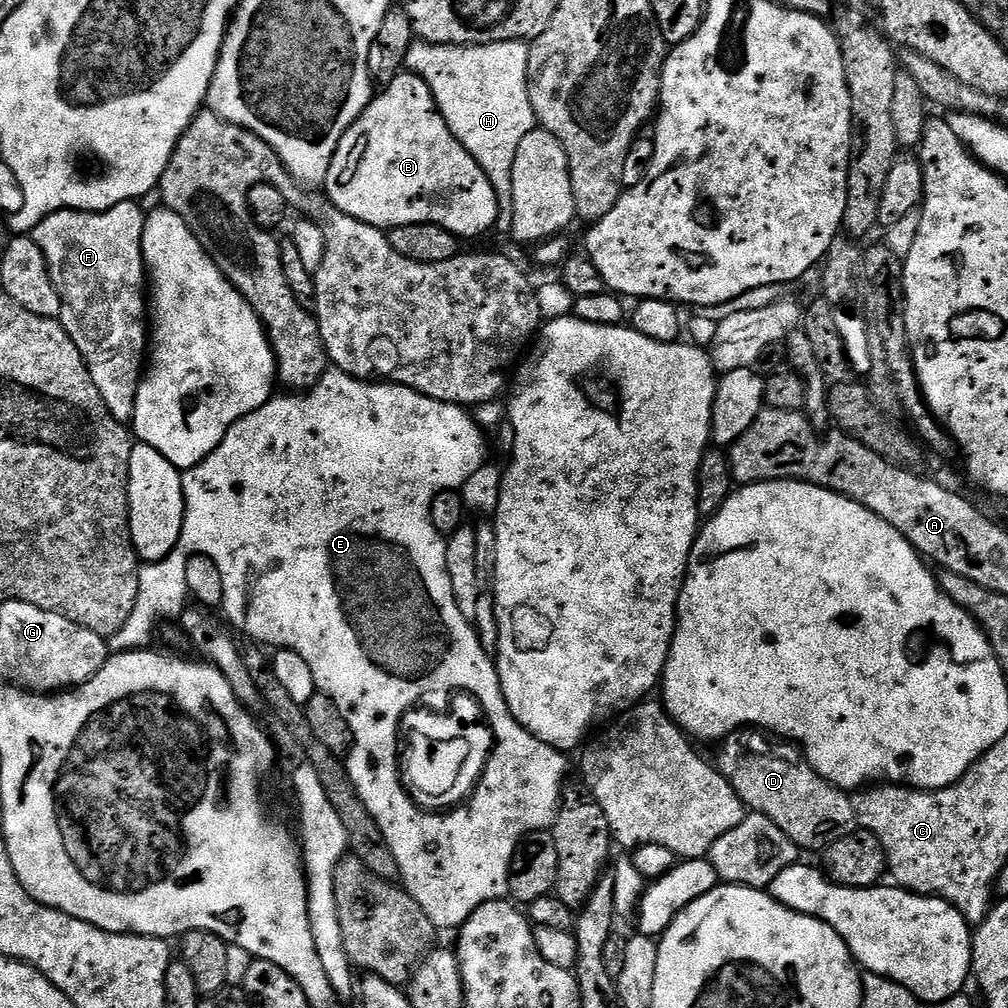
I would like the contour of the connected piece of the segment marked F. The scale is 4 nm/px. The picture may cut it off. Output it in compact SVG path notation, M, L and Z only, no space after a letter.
M127 200L101 212L73 212L64 208L42 218L30 233L30 239L46 258L50 278L58 290L60 325L70 334L74 346L78 346L108 412L122 425L127 425L134 414L138 386L146 368L146 269L142 250L146 212L140 206L135 200Z

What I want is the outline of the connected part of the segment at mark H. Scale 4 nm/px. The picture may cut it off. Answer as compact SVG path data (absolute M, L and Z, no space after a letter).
M522 40L493 44L426 44L414 42L404 59L404 68L420 76L430 86L434 102L446 126L476 159L490 178L500 203L495 231L511 233L514 222L512 171L514 154L526 134L537 127L528 93L528 49Z

